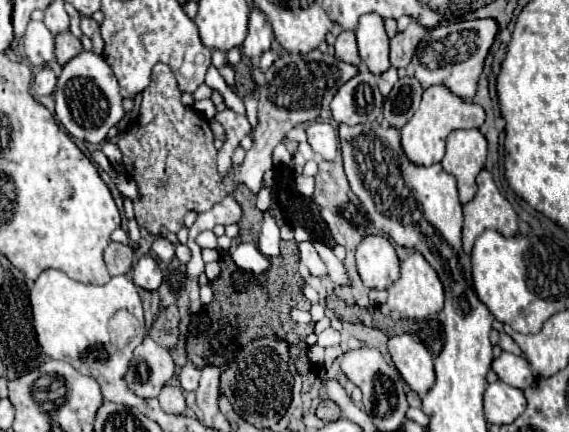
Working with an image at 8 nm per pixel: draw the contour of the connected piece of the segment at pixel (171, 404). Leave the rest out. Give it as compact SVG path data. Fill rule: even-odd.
M167 384L167 386L161 390L159 402L161 402L163 412L173 414L173 416L179 416L179 414L183 414L183 412L187 410L183 390L177 388L177 386L173 386L173 384Z

